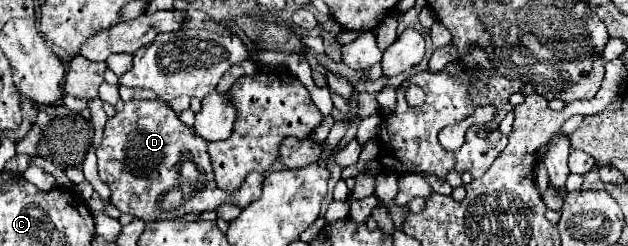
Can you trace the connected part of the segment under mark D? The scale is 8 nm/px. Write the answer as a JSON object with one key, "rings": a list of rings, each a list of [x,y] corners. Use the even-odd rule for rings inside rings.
{"rings":[[[160,99],[126,101],[122,109],[106,121],[102,143],[96,149],[100,179],[110,187],[110,201],[120,213],[130,213],[146,223],[178,219],[186,213],[214,211],[222,203],[246,207],[258,199],[262,193],[262,175],[256,171],[248,173],[236,191],[216,187],[208,145],[210,141],[196,135],[194,127],[184,125]]]}

